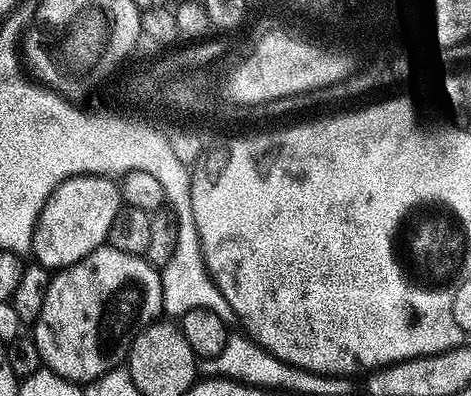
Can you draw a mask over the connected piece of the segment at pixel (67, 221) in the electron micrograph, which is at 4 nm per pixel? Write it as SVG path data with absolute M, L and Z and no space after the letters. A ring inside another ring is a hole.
M82 175L66 179L46 199L46 207L38 215L31 251L35 264L59 271L78 263L107 242L110 223L114 223L121 207L120 187L113 178Z

